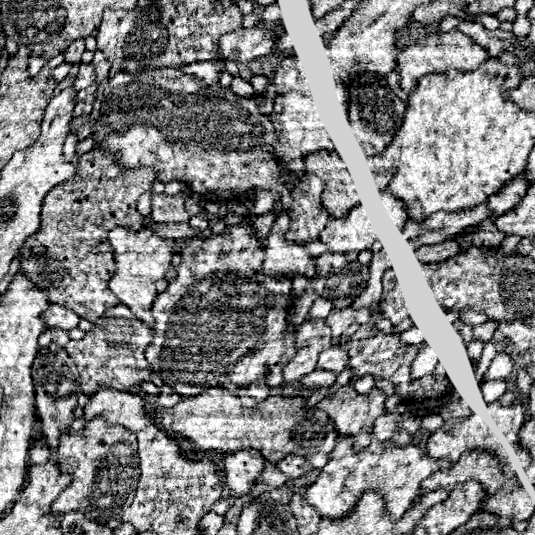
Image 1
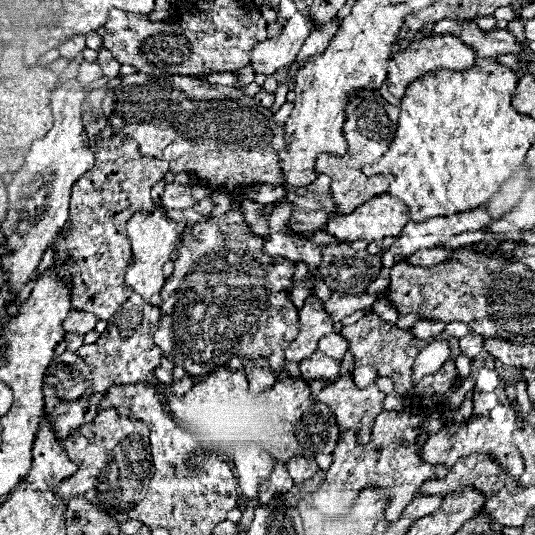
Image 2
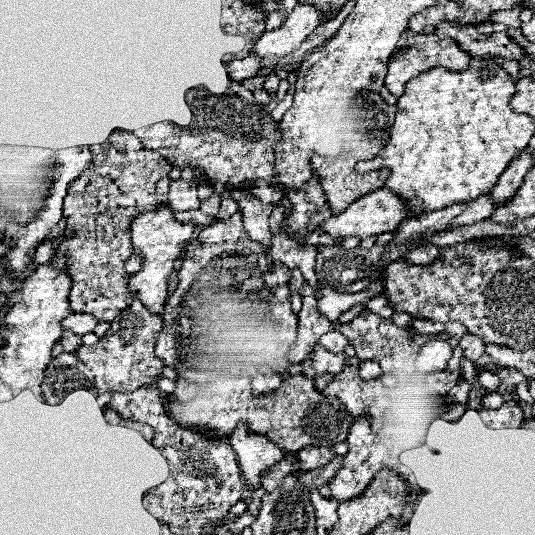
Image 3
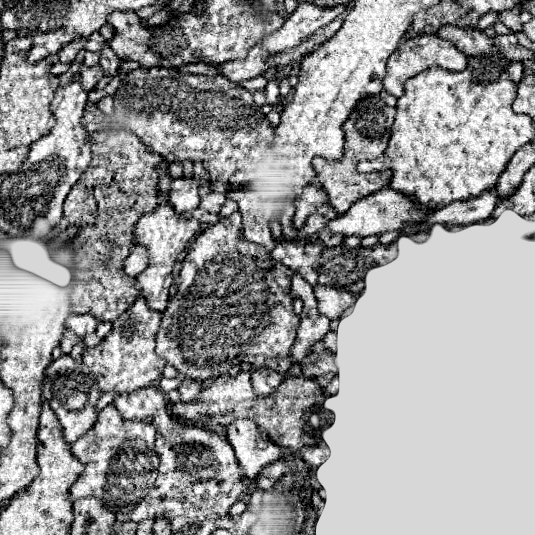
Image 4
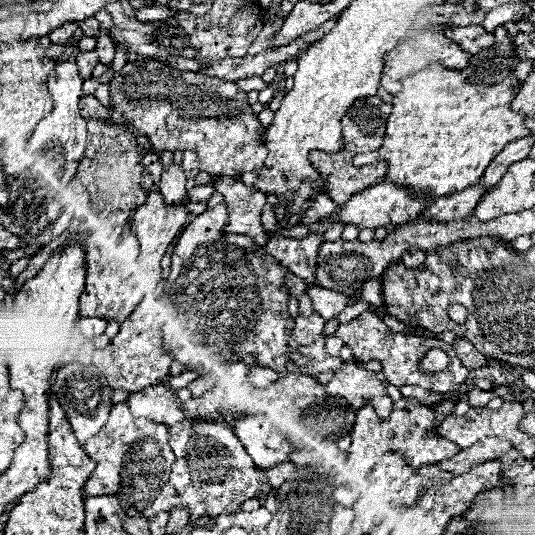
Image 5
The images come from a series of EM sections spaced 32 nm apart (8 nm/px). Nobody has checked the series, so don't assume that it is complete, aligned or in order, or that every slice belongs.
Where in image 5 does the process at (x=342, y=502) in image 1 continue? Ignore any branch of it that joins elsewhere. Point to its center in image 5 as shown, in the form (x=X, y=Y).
(x=410, y=431)

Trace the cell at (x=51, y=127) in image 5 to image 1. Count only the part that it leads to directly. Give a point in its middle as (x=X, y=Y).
(x=11, y=205)

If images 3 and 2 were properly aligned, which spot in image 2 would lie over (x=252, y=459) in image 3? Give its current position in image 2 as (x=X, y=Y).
(x=246, y=466)

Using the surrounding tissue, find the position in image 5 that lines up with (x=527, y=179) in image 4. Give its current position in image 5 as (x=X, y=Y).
(x=508, y=177)

